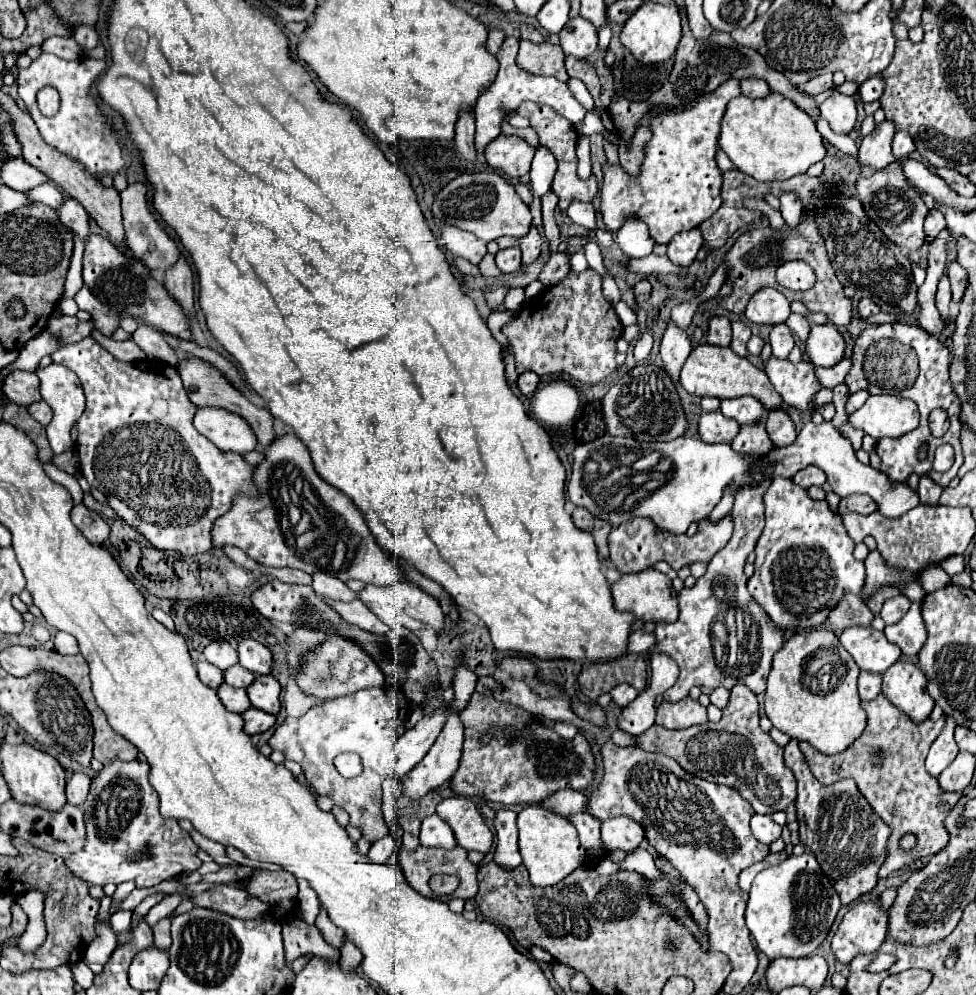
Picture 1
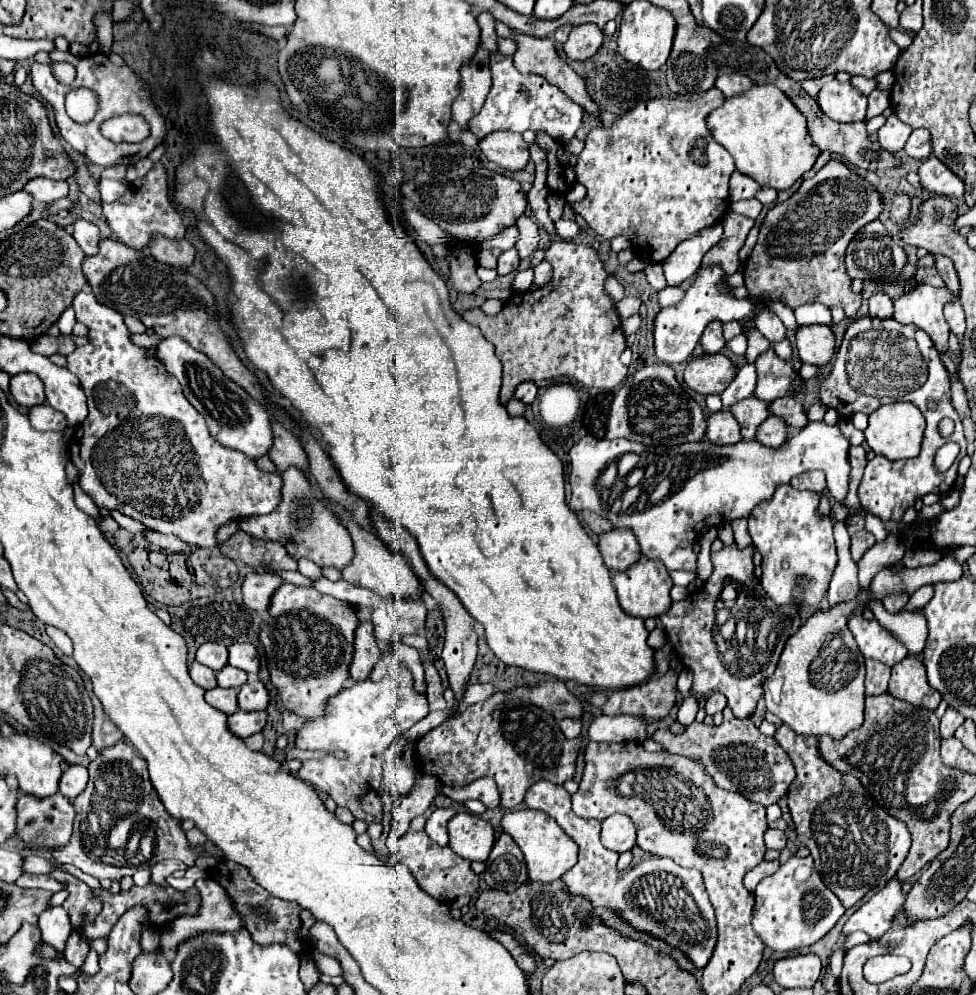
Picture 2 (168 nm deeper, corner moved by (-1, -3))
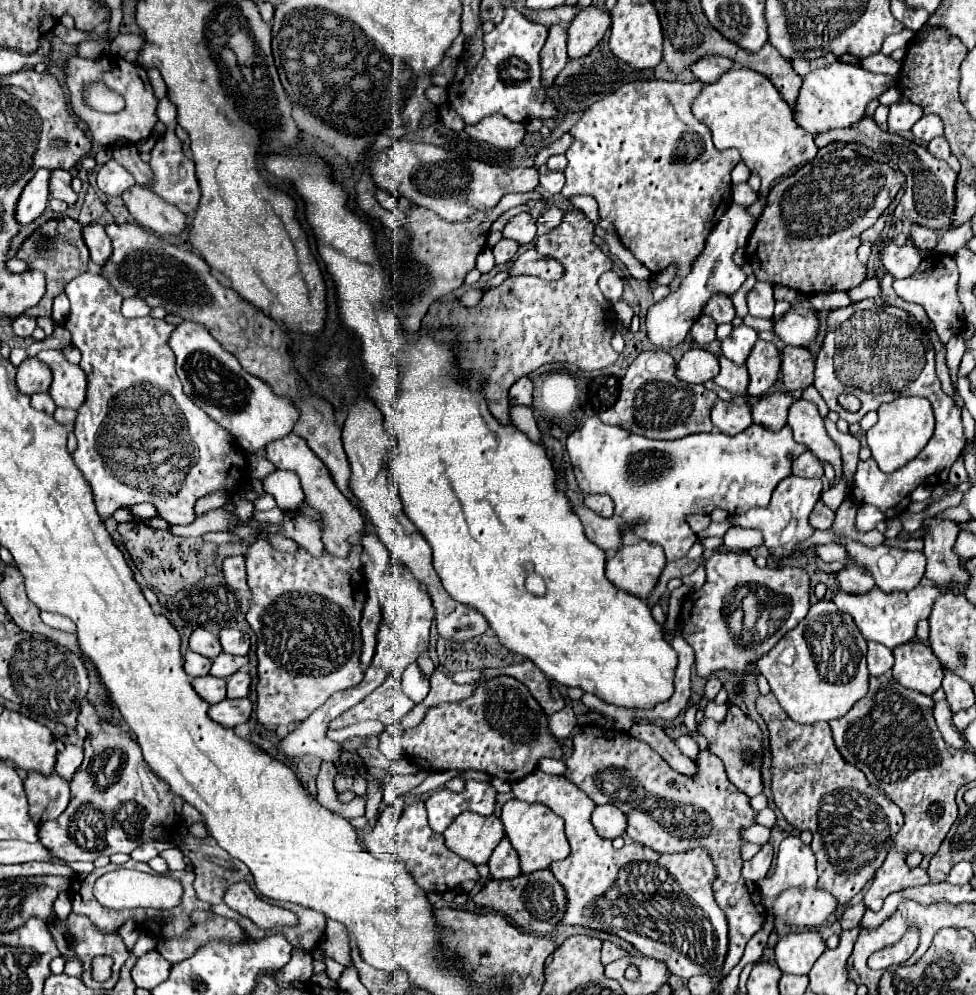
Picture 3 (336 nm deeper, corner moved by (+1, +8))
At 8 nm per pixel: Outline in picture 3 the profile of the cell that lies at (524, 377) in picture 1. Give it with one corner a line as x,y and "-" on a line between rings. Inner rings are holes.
528,377
518,379
510,387
510,405
532,405
532,381

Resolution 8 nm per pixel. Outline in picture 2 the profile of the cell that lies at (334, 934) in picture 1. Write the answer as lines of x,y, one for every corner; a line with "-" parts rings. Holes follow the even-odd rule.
314,954
314,962
318,966
318,970
322,974
328,974
328,976
342,976
342,966
336,958
332,956
324,956
324,954

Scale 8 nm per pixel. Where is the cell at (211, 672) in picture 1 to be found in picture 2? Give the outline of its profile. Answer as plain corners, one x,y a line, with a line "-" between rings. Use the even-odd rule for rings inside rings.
192,662
192,666
190,666
190,676
192,676
192,680
194,680
198,686
202,686
204,690
212,690
212,688
218,686
218,684
216,684
216,674
214,674
210,668
206,668
206,666
198,664
198,662

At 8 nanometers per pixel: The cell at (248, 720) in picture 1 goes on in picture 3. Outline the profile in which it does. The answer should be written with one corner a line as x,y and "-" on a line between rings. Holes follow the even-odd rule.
224,699
208,709
208,717
222,727
236,727
246,723
252,713
250,699

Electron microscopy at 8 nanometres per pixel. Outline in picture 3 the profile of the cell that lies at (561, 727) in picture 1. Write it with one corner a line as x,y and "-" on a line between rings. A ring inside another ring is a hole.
566,705
562,711
554,713
554,715
550,717
550,721
548,721
548,729
550,729
552,737
556,737
558,741
570,737
572,731
576,729
576,715
574,715
572,707

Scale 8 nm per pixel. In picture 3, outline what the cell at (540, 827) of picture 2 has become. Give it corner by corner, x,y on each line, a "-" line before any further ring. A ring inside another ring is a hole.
510,799
504,807
502,807
502,823
506,829
506,837
510,839
512,847
516,849
518,857
520,857
520,871
524,875
534,873
538,869
548,867
554,861
566,859
570,853
570,843
564,835
564,821
562,817
554,815
548,807
540,805
540,803
524,803
518,799

